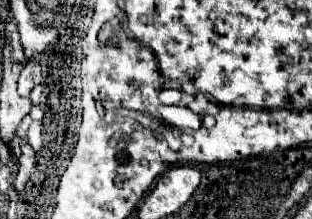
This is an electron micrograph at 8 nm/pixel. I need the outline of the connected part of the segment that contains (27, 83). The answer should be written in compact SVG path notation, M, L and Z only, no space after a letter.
M32 59L28 61L28 65L24 67L24 71L20 73L20 79L18 79L18 93L22 97L30 97L30 91L42 83L42 71L40 71L40 63L38 59Z

